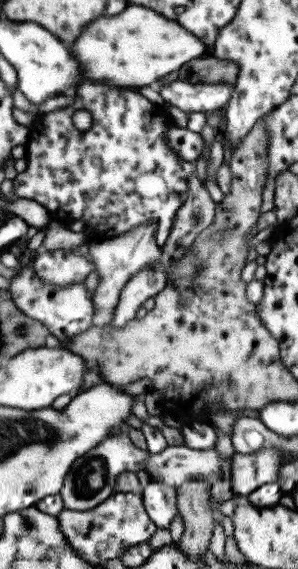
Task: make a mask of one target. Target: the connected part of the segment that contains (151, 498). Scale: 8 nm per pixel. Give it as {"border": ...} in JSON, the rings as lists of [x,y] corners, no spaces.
{"border":[[[143,481],[141,487],[140,498],[148,519],[156,529],[168,529],[177,514],[174,488],[146,481]]]}

